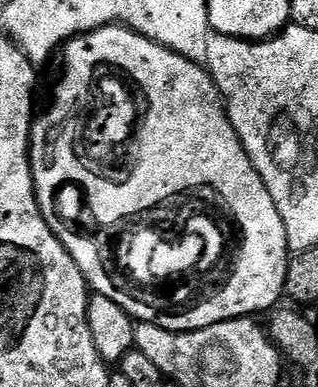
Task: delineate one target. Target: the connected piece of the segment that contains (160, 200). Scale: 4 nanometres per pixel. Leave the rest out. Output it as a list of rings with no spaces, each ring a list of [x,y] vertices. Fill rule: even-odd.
[[[121,24],[101,26],[98,30],[70,39],[64,47],[64,53],[66,53],[66,71],[62,74],[63,84],[67,88],[73,88],[82,86],[86,82],[94,82],[94,90],[90,90],[90,114],[94,114],[94,110],[98,110],[98,106],[94,106],[94,102],[98,102],[98,82],[106,82],[106,86],[102,86],[102,90],[106,90],[106,118],[110,118],[110,106],[114,106],[114,102],[118,102],[118,118],[114,118],[114,122],[106,122],[106,126],[118,126],[118,130],[122,130],[122,138],[126,138],[126,146],[118,145],[118,150],[106,150],[106,154],[110,154],[110,158],[102,158],[102,162],[106,162],[106,166],[110,166],[110,170],[114,170],[114,178],[118,178],[118,182],[106,182],[106,178],[94,178],[94,174],[90,174],[90,162],[86,162],[86,158],[90,158],[90,154],[94,154],[94,158],[98,158],[98,146],[94,146],[94,150],[86,150],[86,146],[82,146],[82,154],[74,154],[74,146],[68,145],[68,140],[60,140],[60,120],[62,113],[68,108],[67,95],[66,98],[62,94],[56,95],[47,104],[46,111],[43,114],[41,111],[35,117],[34,124],[30,128],[30,167],[34,173],[34,191],[38,197],[38,207],[42,213],[42,219],[48,224],[48,228],[52,228],[52,232],[58,237],[60,244],[64,244],[64,248],[86,278],[89,289],[108,296],[108,300],[116,300],[116,304],[120,304],[120,308],[124,308],[124,312],[128,312],[130,317],[138,322],[151,322],[177,334],[208,328],[212,324],[220,324],[224,320],[258,316],[261,310],[273,311],[281,303],[278,301],[283,301],[285,291],[288,247],[284,220],[280,216],[280,212],[276,212],[276,204],[272,200],[264,180],[260,180],[260,172],[256,172],[248,152],[243,148],[240,136],[232,128],[230,117],[227,116],[222,101],[222,94],[205,65],[188,60]],[[114,273],[118,273],[120,281],[135,282],[136,285],[143,286],[146,290],[140,291],[138,298],[125,298],[122,295],[122,286],[118,283],[118,278]],[[161,282],[166,286],[174,286],[174,294],[170,290],[150,290],[153,286],[160,285]]]

